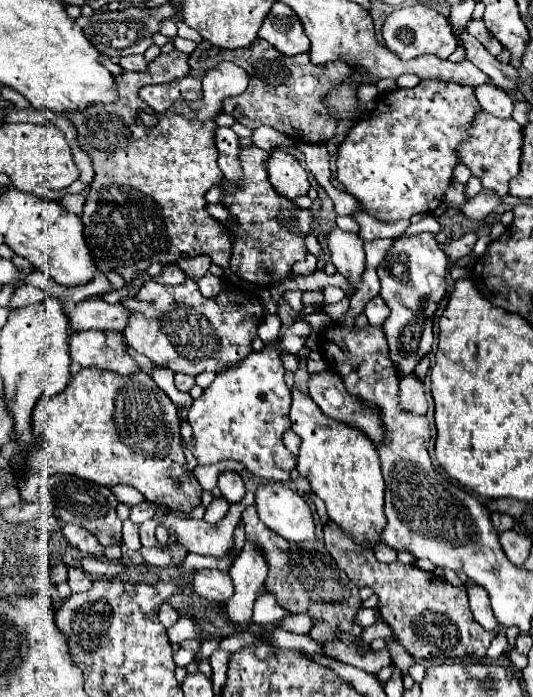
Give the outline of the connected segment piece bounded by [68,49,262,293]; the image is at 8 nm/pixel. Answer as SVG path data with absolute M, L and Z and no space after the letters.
M176 49L172 53L160 53L152 63L148 63L146 71L142 71L142 73L124 71L122 75L114 77L118 95L120 95L118 101L108 103L108 105L92 103L90 107L86 107L86 111L72 111L68 115L70 123L78 131L78 147L90 155L94 171L96 171L94 187L88 195L88 201L84 205L84 215L82 215L84 237L92 251L98 271L102 271L102 273L116 271L122 275L126 285L132 285L136 275L140 271L146 271L150 263L170 265L182 257L208 255L214 265L220 265L224 269L226 277L234 285L244 287L244 291L256 293L262 287L252 285L244 279L238 279L238 275L234 275L230 271L228 261L230 261L232 237L228 235L226 227L222 227L220 221L216 221L214 217L210 217L204 211L206 191L214 185L220 185L220 179L222 179L222 171L216 163L218 151L214 145L214 129L216 129L214 117L222 109L224 97L240 95L246 91L248 81L250 81L248 73L242 67L238 67L236 63L218 63L204 75L204 97L202 99L176 101L164 115L156 115L158 125L152 129L140 127L140 123L138 123L140 113L148 111L148 109L144 109L144 103L138 99L138 89L148 83L170 83L174 79L186 77L188 73L190 73L190 67L188 67L186 53L180 53Z

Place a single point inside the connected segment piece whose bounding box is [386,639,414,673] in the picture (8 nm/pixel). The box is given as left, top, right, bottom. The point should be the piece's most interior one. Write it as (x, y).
(402, 660)

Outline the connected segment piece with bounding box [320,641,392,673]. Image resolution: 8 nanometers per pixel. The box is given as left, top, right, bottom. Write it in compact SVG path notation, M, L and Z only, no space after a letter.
M334 641L334 643L320 643L322 647L322 653L336 659L336 661L342 661L342 663L348 663L348 665L354 665L366 673L378 673L382 667L390 665L392 663L392 657L386 649L382 651L366 651L366 649L360 649L360 647L350 647L350 645L344 645L340 641Z

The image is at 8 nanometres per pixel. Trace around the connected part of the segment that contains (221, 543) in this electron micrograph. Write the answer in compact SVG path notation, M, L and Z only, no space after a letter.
M248 497L242 499L240 503L230 503L228 515L216 525L206 521L176 517L168 511L162 515L160 509L156 509L154 513L154 521L158 525L164 525L166 531L174 535L174 545L182 545L188 553L226 557L228 551L232 549L232 535L238 525L240 513L246 505L252 505L248 503Z

